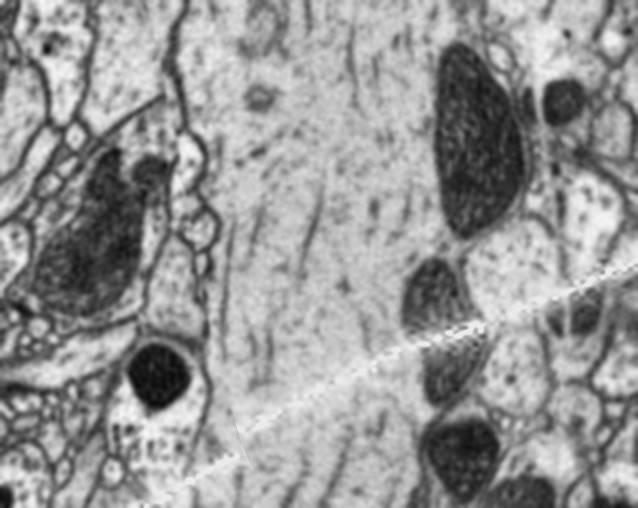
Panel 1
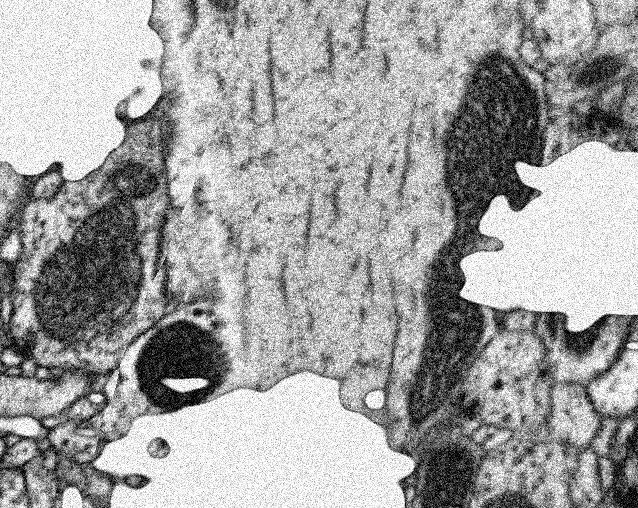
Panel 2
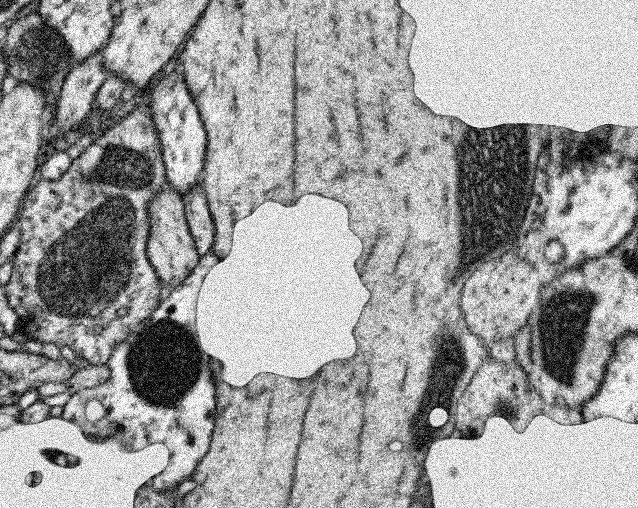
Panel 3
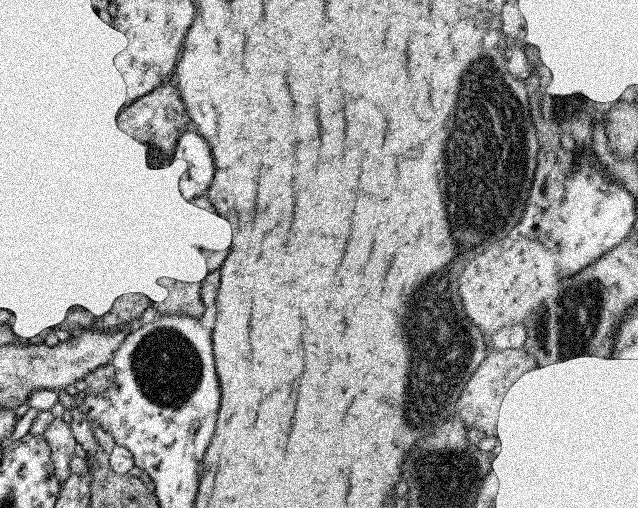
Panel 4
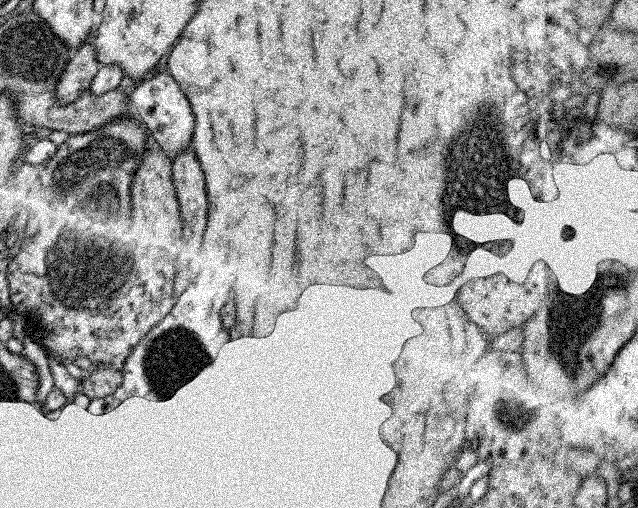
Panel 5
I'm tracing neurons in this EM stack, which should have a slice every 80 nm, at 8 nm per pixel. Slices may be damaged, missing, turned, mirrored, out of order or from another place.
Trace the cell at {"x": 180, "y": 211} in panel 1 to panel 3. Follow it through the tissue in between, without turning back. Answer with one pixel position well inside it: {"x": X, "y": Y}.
{"x": 183, "y": 145}

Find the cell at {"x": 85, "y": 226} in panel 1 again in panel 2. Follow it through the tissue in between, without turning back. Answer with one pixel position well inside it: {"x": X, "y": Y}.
{"x": 84, "y": 297}

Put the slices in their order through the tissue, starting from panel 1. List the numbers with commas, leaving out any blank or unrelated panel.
1, 4, 2, 3, 5

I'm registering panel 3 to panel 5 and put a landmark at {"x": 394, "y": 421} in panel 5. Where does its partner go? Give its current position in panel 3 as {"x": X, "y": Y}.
{"x": 383, "y": 420}

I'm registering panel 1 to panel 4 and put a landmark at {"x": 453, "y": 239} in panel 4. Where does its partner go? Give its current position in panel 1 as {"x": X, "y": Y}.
{"x": 458, "y": 233}

